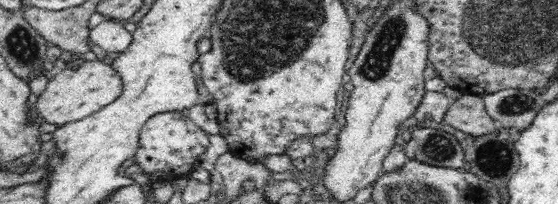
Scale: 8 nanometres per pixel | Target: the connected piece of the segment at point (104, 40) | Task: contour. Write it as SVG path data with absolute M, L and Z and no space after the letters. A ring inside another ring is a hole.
M105 20L89 31L90 42L106 52L124 52L130 46L132 34L124 28L124 22Z

